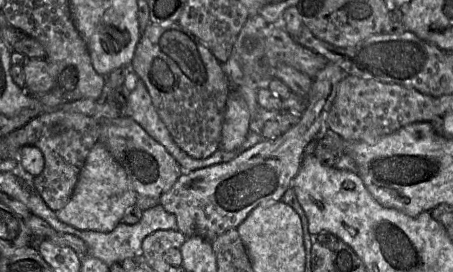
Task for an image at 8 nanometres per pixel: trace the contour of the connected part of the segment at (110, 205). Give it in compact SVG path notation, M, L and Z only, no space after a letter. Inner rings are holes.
M98 141L86 158L70 201L56 215L61 222L78 230L109 233L122 222L126 212L136 206L137 196L124 168Z

